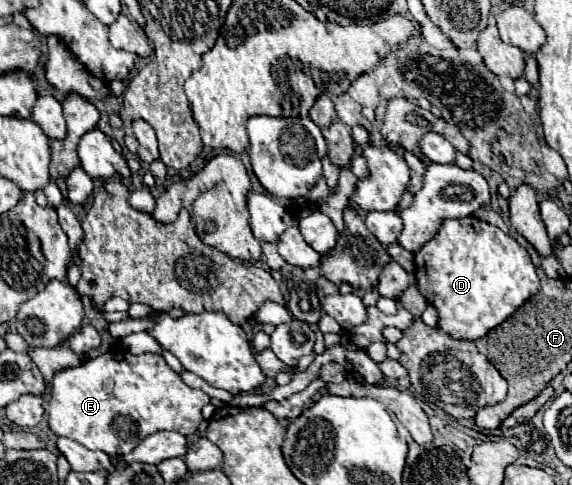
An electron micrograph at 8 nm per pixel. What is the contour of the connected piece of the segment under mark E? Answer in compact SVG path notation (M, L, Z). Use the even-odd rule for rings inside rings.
M114 349L108 351L96 359L90 359L78 367L62 369L52 379L50 389L50 413L48 423L50 429L58 437L68 437L72 441L82 443L88 449L100 449L108 453L110 457L130 453L144 437L156 433L156 431L176 431L182 435L196 433L202 415L200 409L210 403L210 397L200 389L190 389L178 373L174 373L162 355L156 353L142 353L132 355L126 349Z

